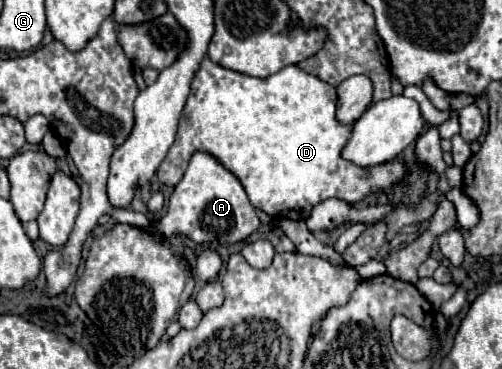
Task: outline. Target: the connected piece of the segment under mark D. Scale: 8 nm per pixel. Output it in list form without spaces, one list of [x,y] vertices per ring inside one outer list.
[[[205,58],[193,78],[191,94],[179,120],[177,138],[169,148],[165,160],[157,168],[157,178],[165,186],[177,186],[189,164],[189,158],[195,152],[207,152],[237,176],[249,196],[249,202],[255,208],[273,218],[285,214],[285,218],[289,220],[307,220],[313,206],[327,198],[339,198],[347,204],[355,204],[375,190],[391,190],[393,184],[405,174],[403,162],[393,160],[385,166],[373,166],[373,170],[361,170],[359,166],[345,162],[341,158],[341,146],[345,146],[345,142],[349,140],[351,126],[343,126],[337,122],[335,102],[337,92],[333,86],[325,86],[325,82],[313,78],[311,74],[305,74],[297,66],[287,66],[267,78],[253,78],[227,70]]]

